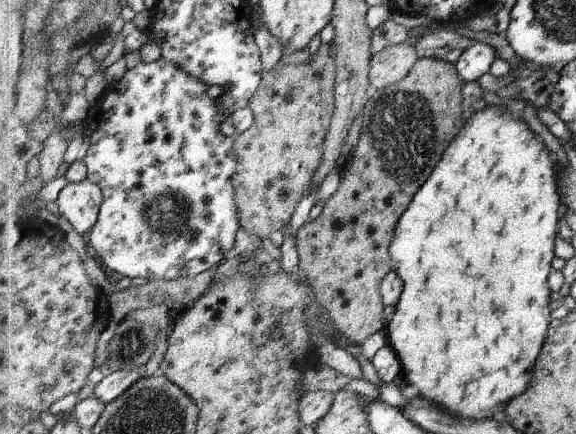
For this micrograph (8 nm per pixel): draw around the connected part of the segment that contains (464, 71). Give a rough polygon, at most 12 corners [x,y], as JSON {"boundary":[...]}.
{"boundary":[[475,42],[455,66],[465,82],[490,72],[496,50]]}

